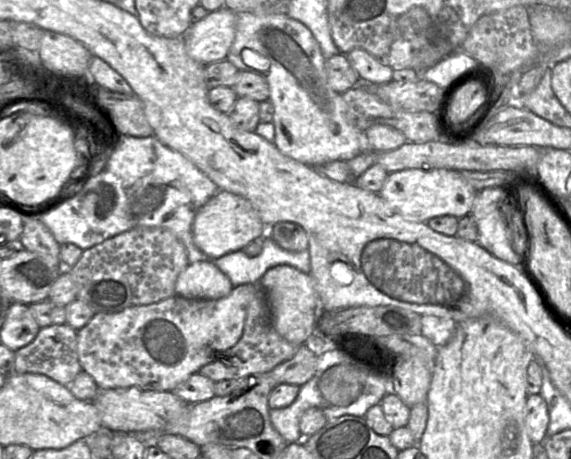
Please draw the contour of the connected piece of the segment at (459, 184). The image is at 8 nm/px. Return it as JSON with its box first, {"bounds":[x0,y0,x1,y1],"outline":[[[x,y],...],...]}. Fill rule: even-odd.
{"bounds":[379,169,477,223],"outline":[[[406,169],[389,173],[379,195],[403,217],[427,223],[440,216],[457,219],[471,215],[477,191],[466,181],[461,172],[453,169]]]}

